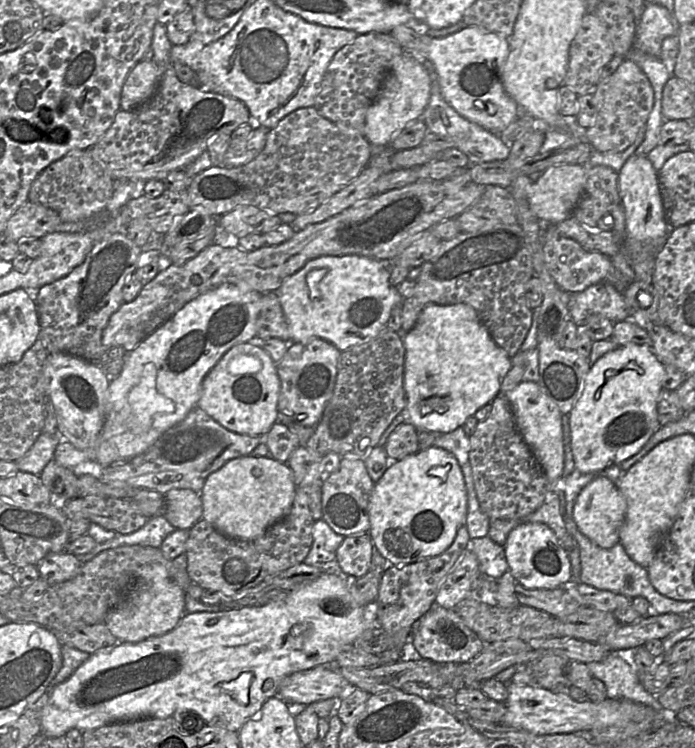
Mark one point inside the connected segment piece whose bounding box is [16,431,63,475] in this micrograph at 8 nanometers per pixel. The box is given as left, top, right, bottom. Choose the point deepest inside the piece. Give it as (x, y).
(42, 451)

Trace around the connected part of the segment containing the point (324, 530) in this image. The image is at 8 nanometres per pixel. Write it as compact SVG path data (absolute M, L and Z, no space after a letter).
M323 519L315 520L312 546L303 563L312 565L336 560L336 551L344 537L333 531Z

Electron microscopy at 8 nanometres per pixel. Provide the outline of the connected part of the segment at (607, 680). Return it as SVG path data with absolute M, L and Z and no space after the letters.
M633 650L610 651L602 660L585 664L593 677L604 682L608 698L629 699L660 711L663 707L657 697L650 694L639 680L633 662Z

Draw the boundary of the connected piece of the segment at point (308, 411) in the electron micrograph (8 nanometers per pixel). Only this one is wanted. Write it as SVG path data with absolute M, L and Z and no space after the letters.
M320 338L288 343L285 355L276 363L280 381L276 422L283 425L294 422L302 426L316 427L333 394L340 353L335 346Z

